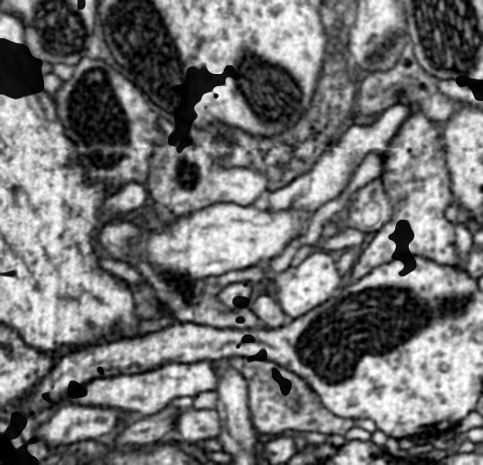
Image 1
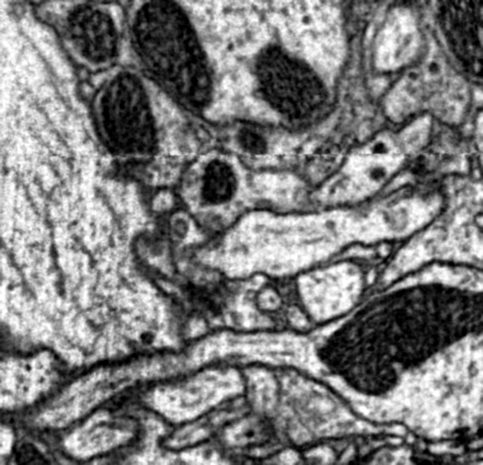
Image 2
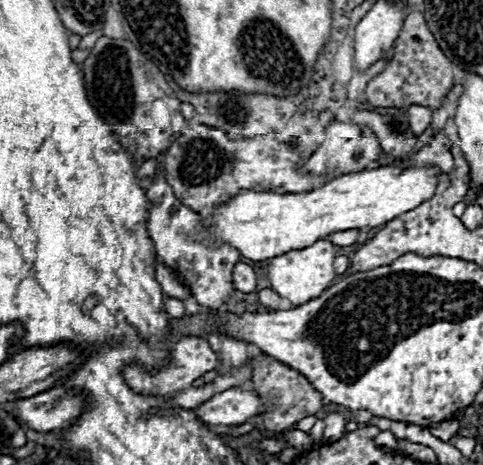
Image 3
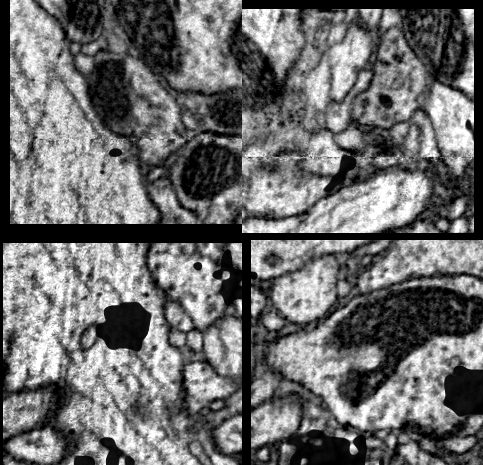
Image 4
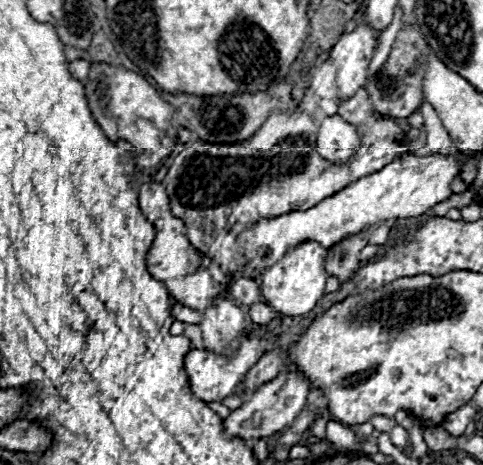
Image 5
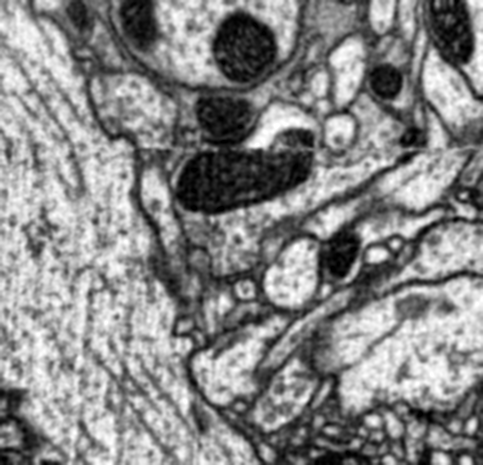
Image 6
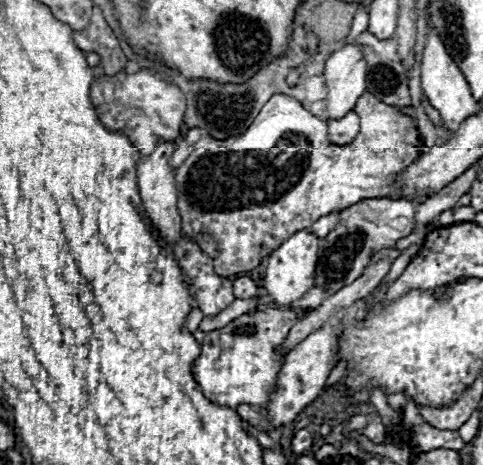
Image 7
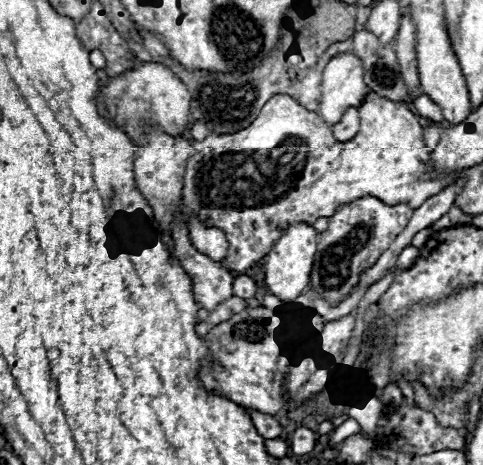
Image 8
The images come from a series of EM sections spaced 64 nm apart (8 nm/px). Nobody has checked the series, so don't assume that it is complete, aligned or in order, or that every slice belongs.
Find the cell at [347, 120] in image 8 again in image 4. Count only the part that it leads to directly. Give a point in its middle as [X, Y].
[324, 159]

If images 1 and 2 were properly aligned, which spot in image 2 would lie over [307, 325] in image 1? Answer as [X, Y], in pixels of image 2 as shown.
[337, 331]

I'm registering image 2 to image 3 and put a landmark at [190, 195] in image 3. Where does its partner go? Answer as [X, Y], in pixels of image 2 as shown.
[212, 220]

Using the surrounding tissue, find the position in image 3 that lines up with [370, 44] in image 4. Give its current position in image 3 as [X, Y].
[394, 26]

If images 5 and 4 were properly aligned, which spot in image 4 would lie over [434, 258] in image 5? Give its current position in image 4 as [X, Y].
[443, 265]

